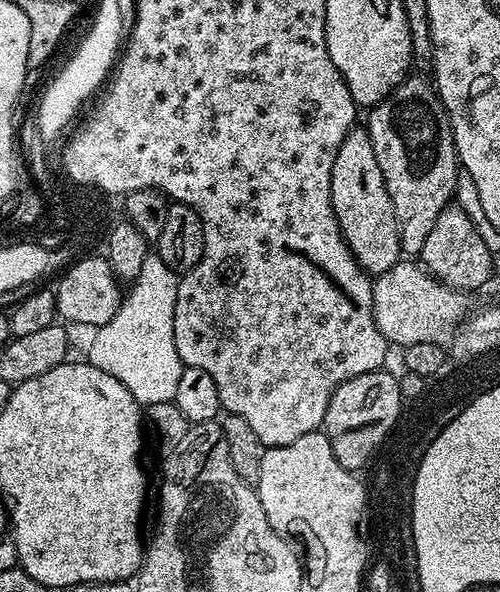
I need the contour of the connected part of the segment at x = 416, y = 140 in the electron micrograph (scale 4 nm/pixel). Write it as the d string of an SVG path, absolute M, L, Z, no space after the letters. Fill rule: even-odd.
M407 76L389 97L373 106L369 110L370 122L368 122L372 147L376 151L376 163L380 163L380 171L384 175L384 183L392 199L392 207L396 211L400 243L403 254L406 255L421 254L424 243L432 232L432 226L436 223L436 219L440 219L440 211L444 211L444 207L451 204L455 196L460 172L458 152L454 146L454 133L450 130L450 116L442 106L435 86L427 78L427 82L422 78L425 76L414 76Z

